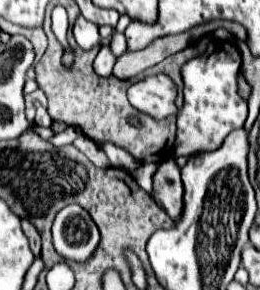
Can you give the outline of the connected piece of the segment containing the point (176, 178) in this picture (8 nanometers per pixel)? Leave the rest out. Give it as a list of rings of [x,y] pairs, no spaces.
[[[167,158],[157,166],[153,180],[153,196],[155,202],[171,216],[171,220],[179,220],[183,214],[183,182],[181,170],[175,158]]]

